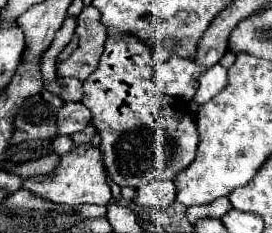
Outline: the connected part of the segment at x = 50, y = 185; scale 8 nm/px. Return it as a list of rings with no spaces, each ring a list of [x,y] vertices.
[[[77,145],[71,153],[63,155],[59,167],[55,169],[53,179],[45,179],[41,175],[27,177],[23,187],[53,203],[63,203],[63,205],[71,205],[71,207],[81,205],[81,203],[107,205],[111,199],[111,191],[109,191],[109,185],[105,179],[105,167],[101,163],[101,151],[99,151],[99,147],[91,147],[91,145]]]

